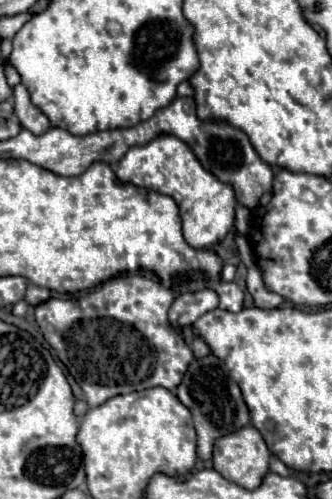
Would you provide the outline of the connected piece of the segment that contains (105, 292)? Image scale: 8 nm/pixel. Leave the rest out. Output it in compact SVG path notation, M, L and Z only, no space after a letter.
M123 274L105 280L101 286L81 298L51 298L35 306L35 320L45 340L57 352L57 358L65 364L69 374L81 386L89 408L95 408L113 396L129 394L133 390L147 390L153 386L175 390L179 386L189 362L193 360L193 352L183 340L181 330L173 326L167 316L169 306L175 298L177 294L173 290L167 290L159 280L137 274Z

